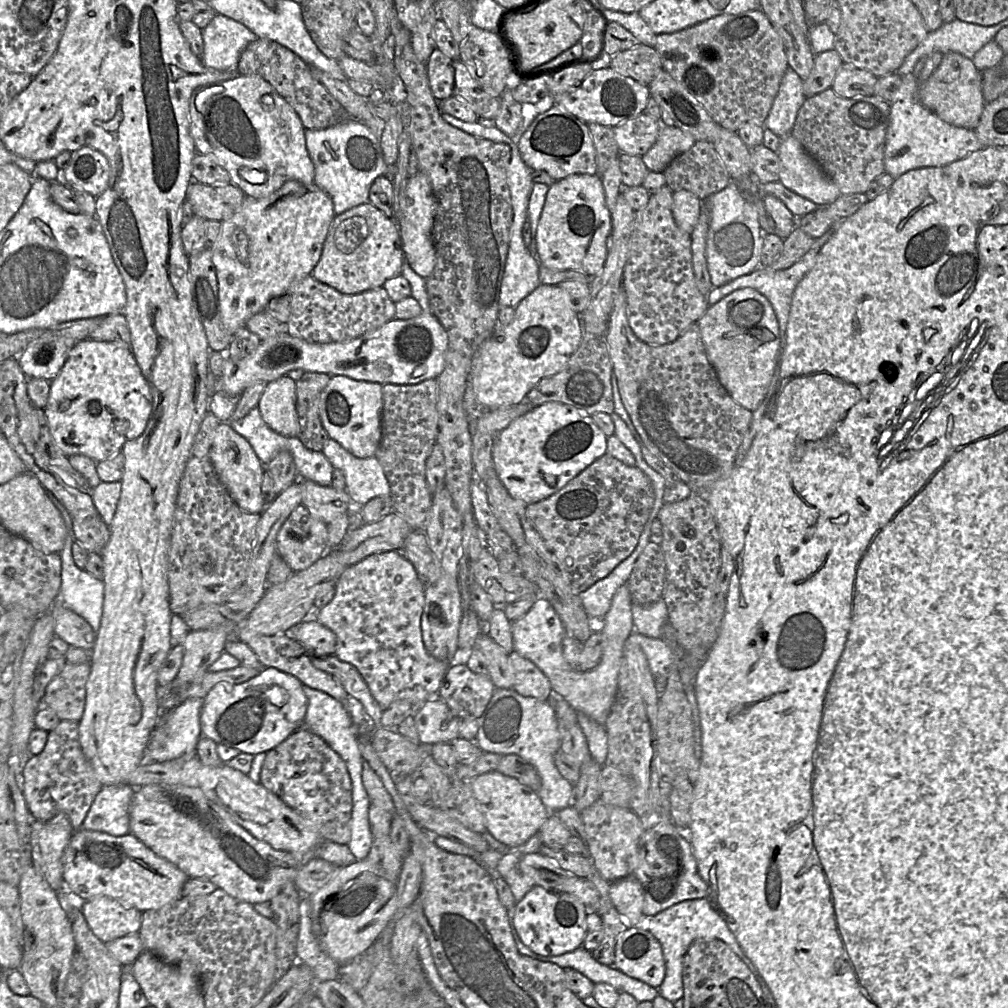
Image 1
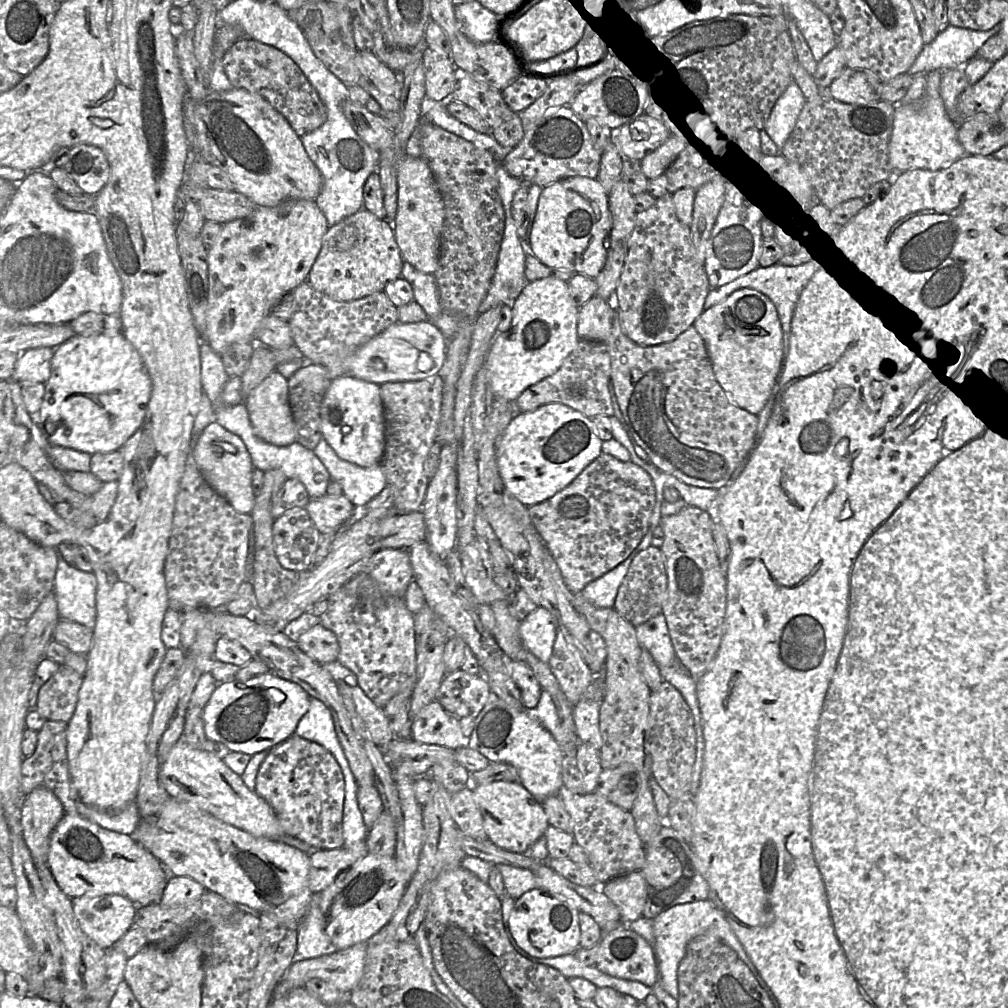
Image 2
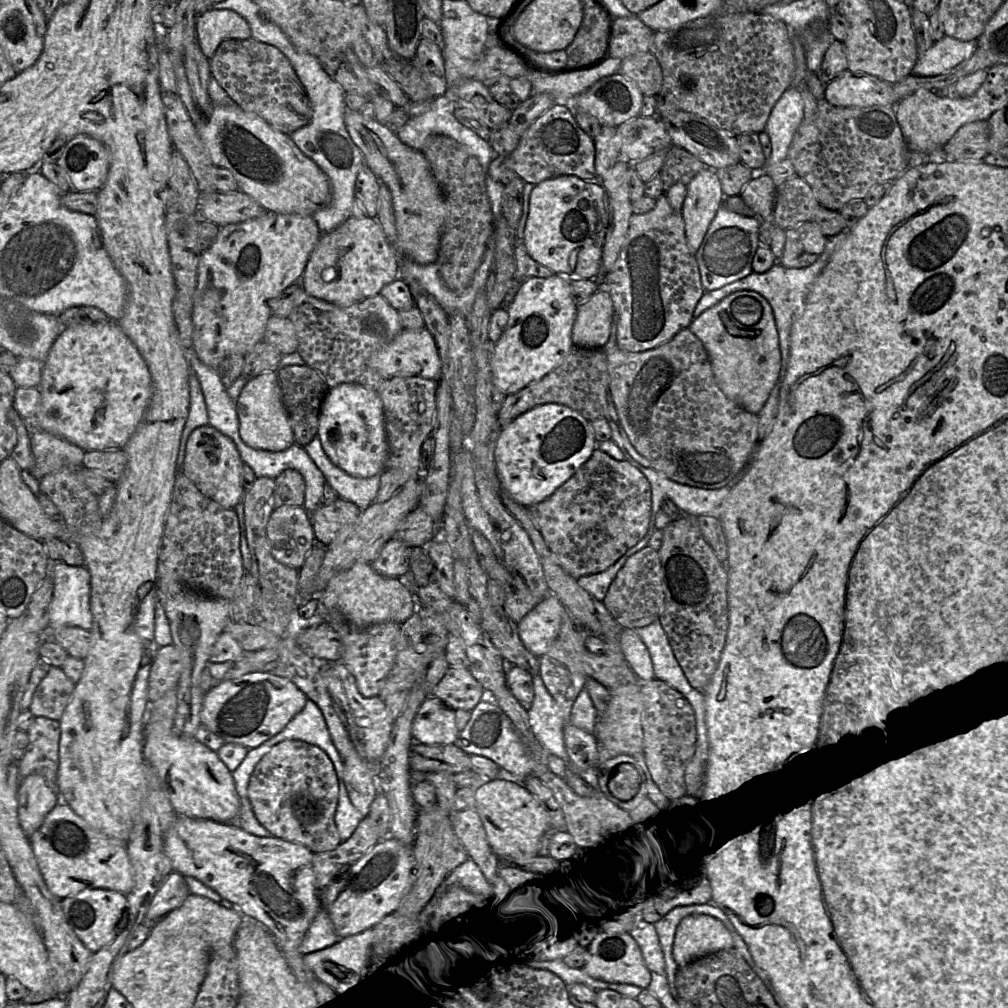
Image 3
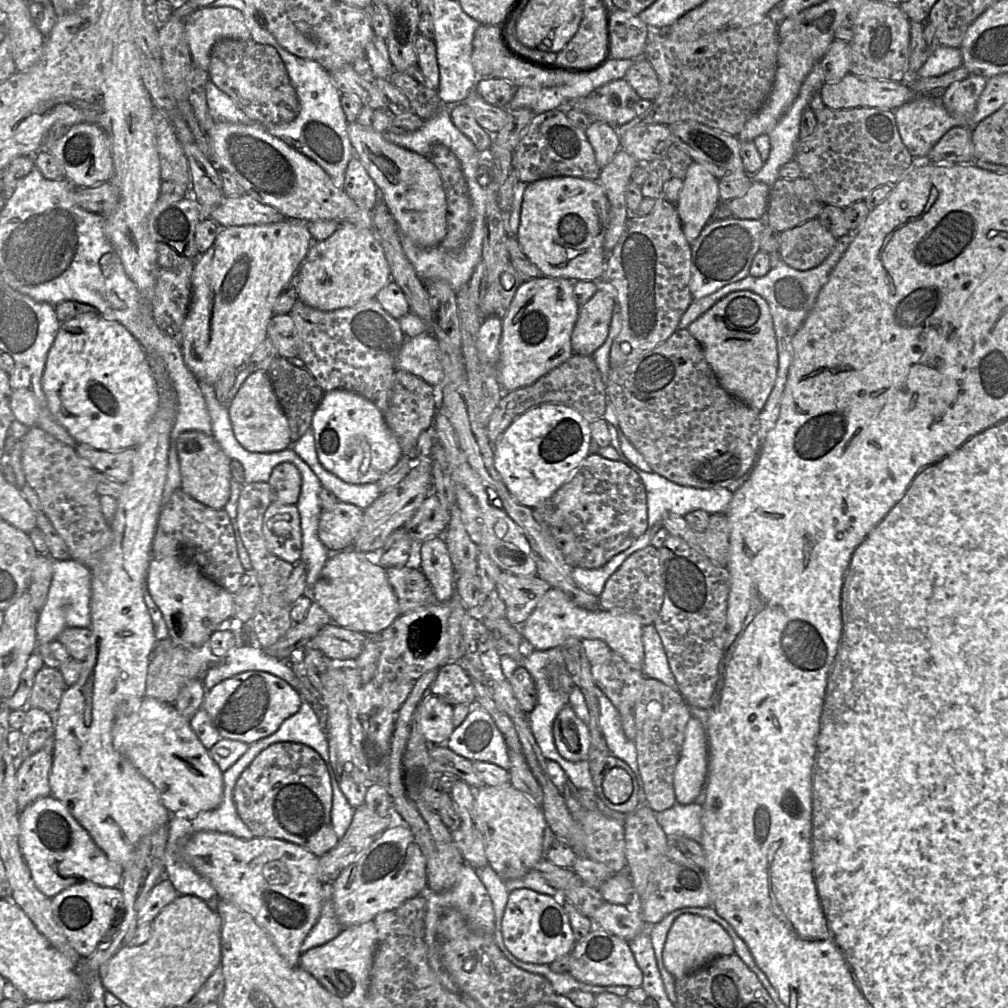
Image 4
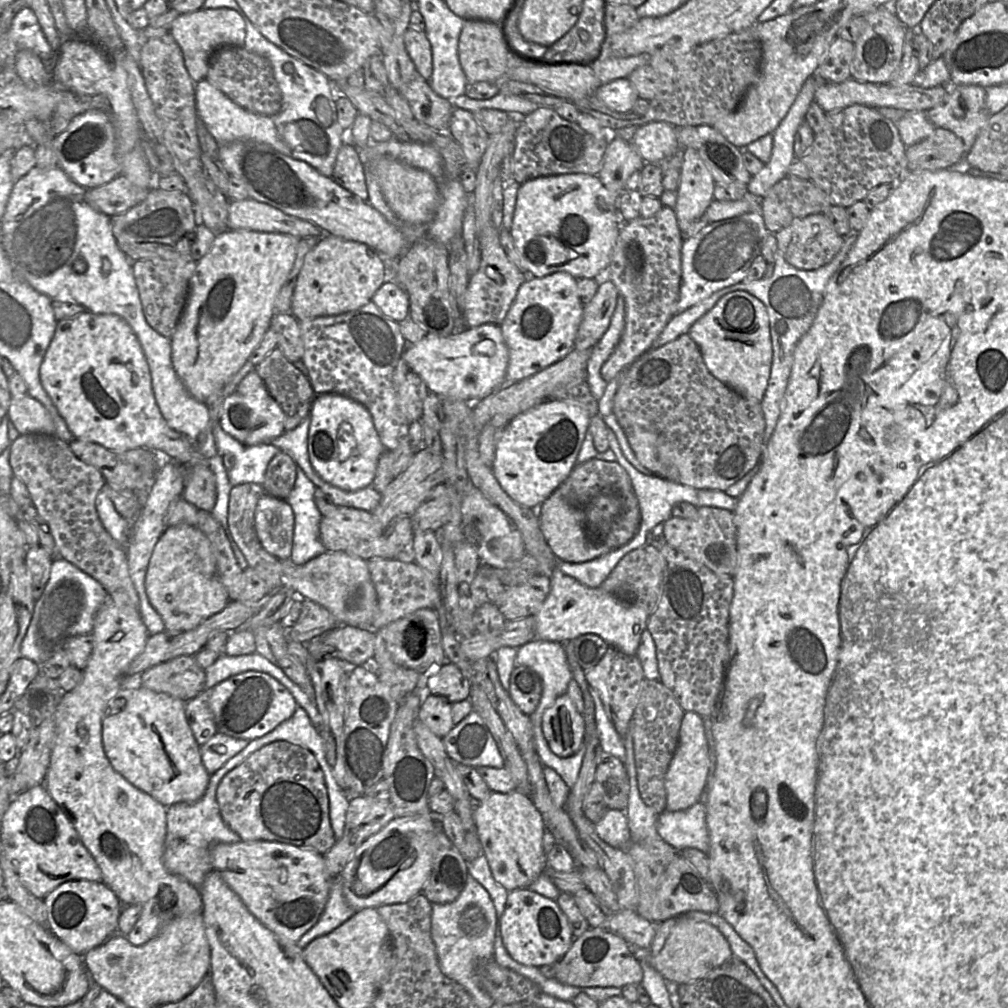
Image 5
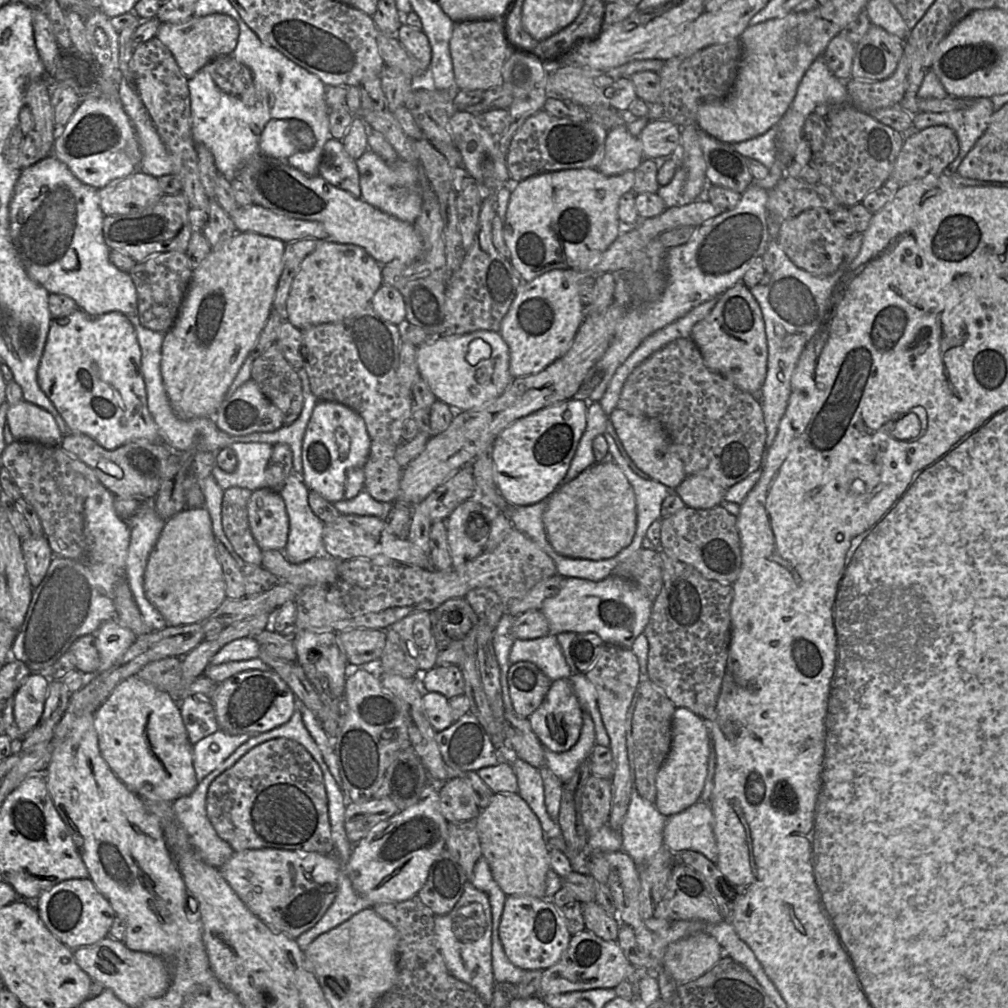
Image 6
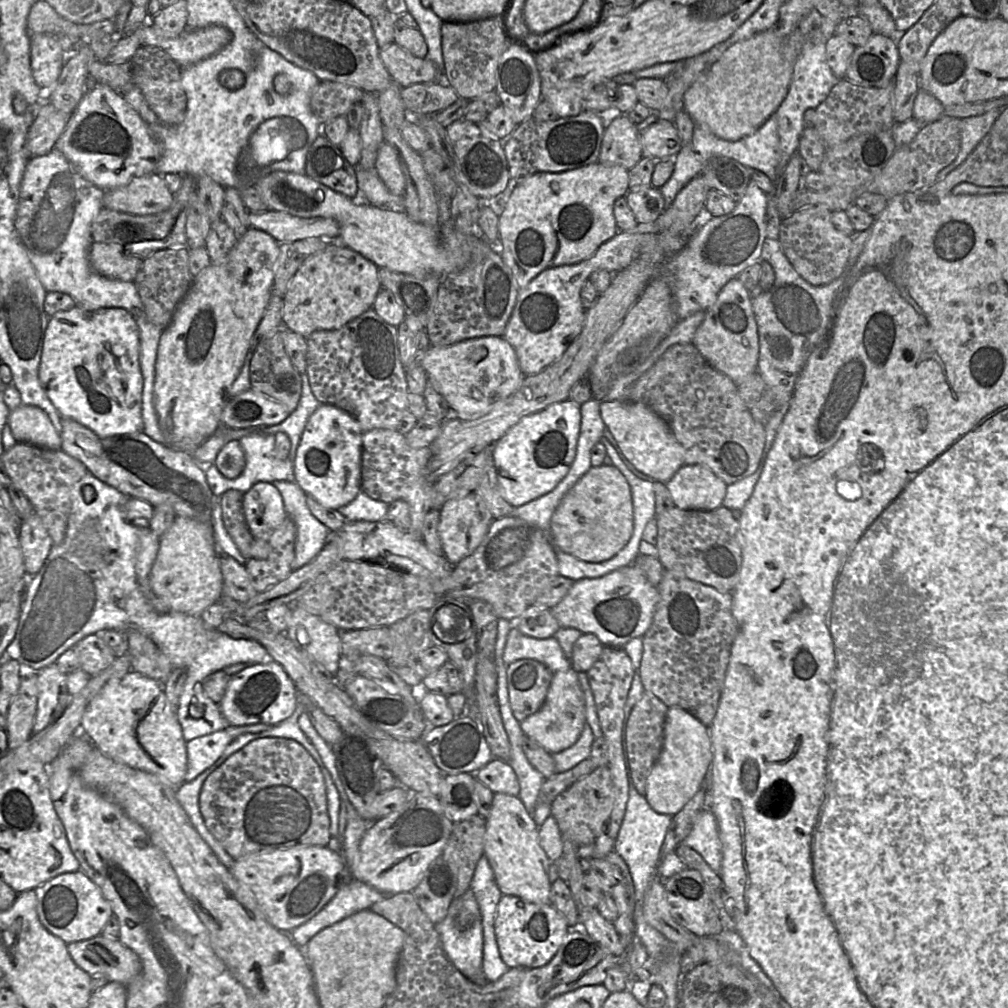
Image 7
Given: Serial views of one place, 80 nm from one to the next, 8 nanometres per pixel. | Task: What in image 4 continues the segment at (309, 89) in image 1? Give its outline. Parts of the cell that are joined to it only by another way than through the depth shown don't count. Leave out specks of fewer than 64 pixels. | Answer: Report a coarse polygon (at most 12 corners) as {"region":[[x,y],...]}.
{"region":[[212,49],[209,80],[253,123],[292,122],[298,97],[276,49]]}

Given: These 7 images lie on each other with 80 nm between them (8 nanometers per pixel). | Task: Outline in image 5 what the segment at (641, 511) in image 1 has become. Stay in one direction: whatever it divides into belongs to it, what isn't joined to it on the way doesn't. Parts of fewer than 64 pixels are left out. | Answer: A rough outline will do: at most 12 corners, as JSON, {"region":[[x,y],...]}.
{"region":[[617,461],[577,464],[559,487],[593,543],[618,549],[639,502]]}

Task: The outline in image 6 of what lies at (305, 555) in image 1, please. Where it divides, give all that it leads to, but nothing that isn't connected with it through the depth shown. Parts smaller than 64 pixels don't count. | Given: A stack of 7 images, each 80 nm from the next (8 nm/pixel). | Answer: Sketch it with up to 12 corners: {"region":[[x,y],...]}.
{"region":[[254,490],[247,504],[262,550],[284,551],[289,517],[278,491]]}

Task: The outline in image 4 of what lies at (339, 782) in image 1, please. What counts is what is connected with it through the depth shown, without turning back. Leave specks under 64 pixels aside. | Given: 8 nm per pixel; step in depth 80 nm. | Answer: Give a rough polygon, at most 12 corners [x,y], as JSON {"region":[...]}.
{"region":[[278,742],[233,788],[255,837],[322,857],[338,843],[311,747]]}

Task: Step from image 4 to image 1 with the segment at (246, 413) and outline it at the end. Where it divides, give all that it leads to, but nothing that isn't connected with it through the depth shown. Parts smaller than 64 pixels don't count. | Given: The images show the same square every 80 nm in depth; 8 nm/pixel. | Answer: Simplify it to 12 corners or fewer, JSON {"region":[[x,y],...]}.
{"region":[[296,381],[266,385],[257,408],[274,432],[299,430]]}

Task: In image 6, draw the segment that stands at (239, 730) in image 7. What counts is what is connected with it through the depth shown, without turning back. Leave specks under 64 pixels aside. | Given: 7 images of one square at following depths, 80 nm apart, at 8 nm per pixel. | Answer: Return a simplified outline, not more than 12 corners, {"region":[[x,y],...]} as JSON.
{"region":[[219,728],[193,744],[198,781],[250,735]]}

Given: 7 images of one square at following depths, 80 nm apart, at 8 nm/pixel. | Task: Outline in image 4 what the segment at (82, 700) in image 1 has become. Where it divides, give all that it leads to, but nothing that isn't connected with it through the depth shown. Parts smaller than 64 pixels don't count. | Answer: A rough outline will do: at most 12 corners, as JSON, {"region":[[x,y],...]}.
{"region":[[43,667],[34,680],[28,709],[52,714],[68,688],[59,669]]}

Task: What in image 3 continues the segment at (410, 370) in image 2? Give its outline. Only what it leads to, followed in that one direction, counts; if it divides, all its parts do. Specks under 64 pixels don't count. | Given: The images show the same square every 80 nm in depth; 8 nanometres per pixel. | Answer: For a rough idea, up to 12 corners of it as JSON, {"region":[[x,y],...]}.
{"region":[[425,327],[403,329],[372,355],[384,378],[441,378]]}

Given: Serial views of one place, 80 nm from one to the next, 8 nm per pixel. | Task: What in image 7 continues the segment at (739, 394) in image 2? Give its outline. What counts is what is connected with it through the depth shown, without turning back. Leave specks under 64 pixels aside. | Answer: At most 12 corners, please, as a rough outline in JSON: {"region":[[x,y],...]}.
{"region":[[727,282],[692,343],[736,384],[758,372],[752,302]]}

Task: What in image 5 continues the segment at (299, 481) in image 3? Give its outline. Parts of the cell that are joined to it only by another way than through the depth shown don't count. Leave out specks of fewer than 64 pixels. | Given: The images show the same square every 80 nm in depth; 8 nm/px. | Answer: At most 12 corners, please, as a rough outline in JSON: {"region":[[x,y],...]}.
{"region":[[280,451],[267,466],[266,493],[287,500],[296,462]]}

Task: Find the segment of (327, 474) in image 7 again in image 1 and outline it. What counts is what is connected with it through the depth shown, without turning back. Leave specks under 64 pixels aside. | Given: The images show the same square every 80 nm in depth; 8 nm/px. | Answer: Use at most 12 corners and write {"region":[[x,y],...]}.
{"region":[[331,376],[329,437],[358,458],[382,437],[382,384]]}

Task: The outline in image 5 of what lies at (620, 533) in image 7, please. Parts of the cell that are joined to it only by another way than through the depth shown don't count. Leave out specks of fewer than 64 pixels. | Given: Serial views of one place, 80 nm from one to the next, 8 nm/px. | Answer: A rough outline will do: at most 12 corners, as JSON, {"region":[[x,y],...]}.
{"region":[[558,487],[537,509],[556,558],[582,563],[612,549],[593,543]]}

